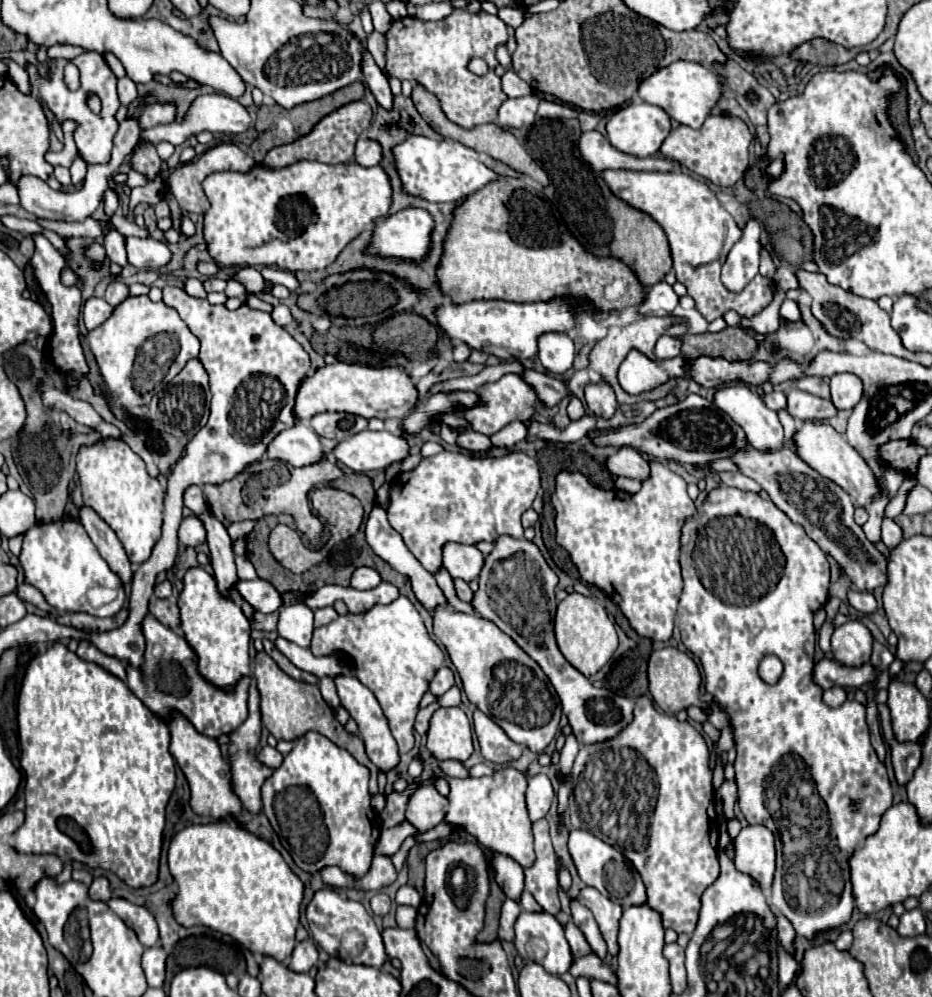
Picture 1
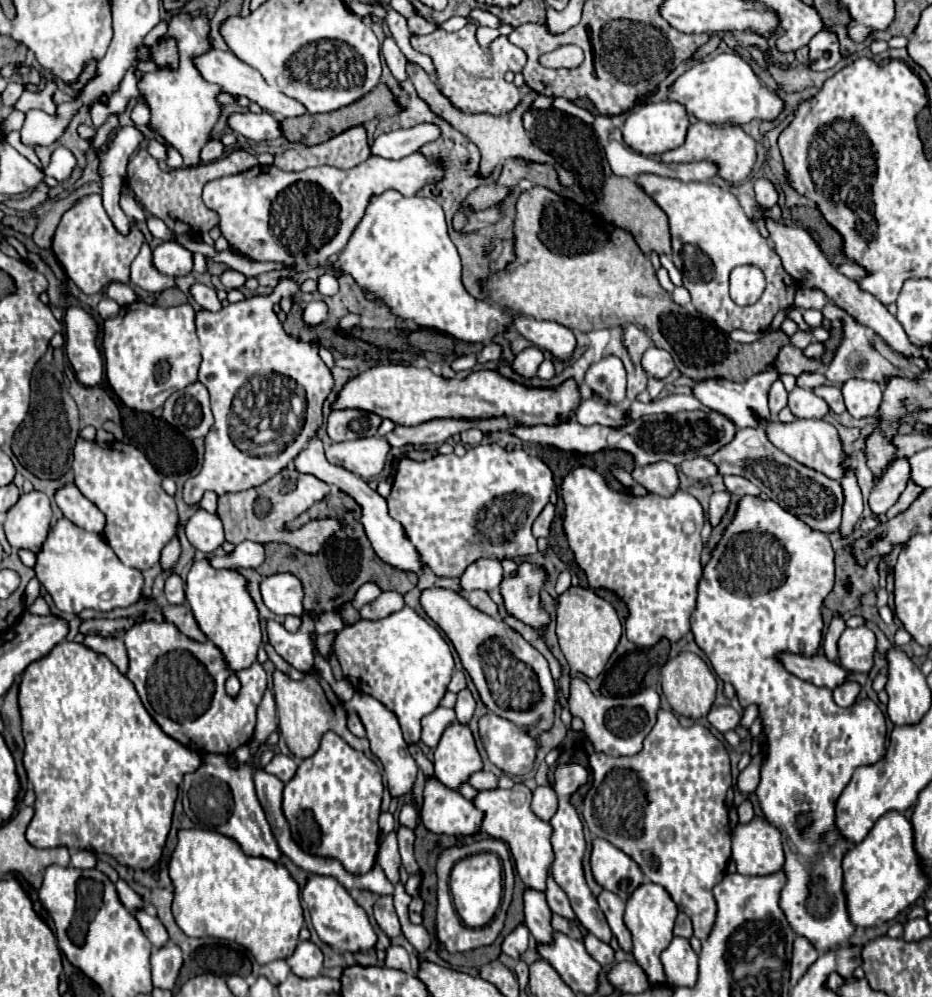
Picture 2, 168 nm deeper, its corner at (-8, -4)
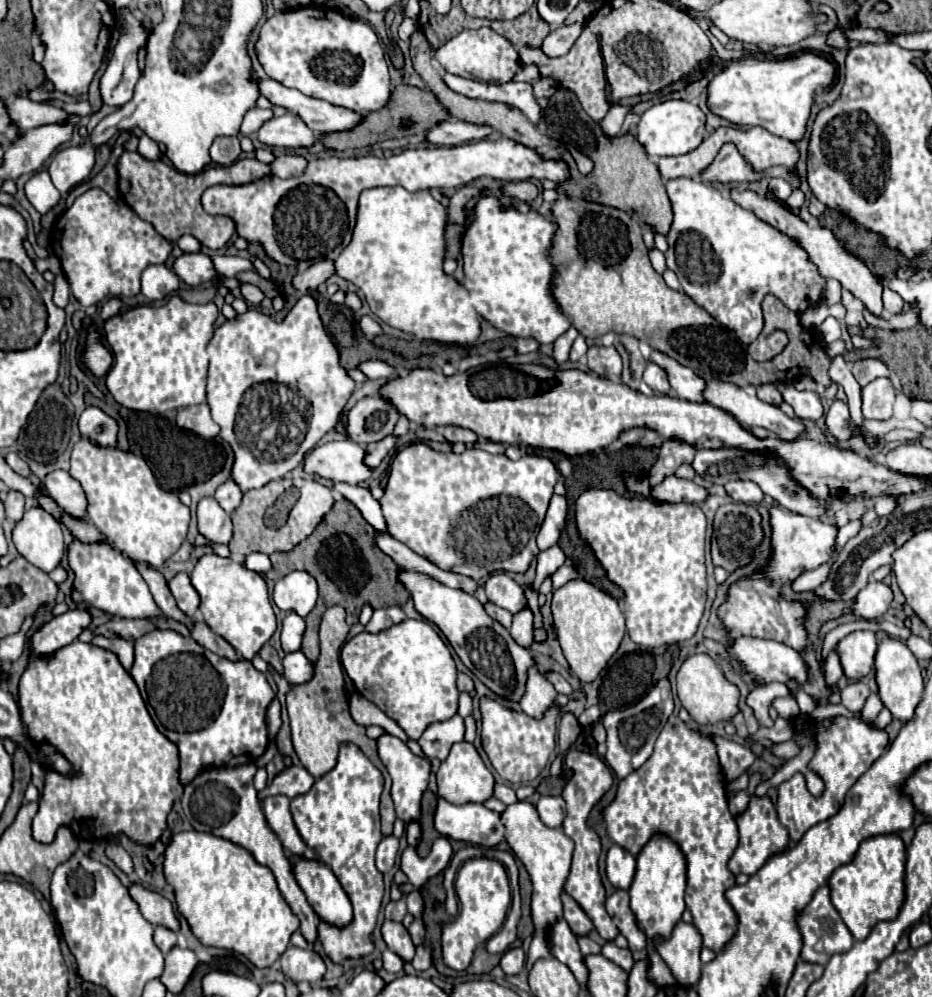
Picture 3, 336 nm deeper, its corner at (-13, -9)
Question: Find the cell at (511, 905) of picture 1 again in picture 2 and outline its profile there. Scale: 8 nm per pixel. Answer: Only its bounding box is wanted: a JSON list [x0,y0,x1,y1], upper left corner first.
[503,925,529,959]

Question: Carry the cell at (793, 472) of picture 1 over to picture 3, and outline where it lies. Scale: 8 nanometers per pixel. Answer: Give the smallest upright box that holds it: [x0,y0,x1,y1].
[692,448,826,518]

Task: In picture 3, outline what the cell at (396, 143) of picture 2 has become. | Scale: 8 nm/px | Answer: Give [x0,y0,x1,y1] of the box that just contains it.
[426,120,490,146]

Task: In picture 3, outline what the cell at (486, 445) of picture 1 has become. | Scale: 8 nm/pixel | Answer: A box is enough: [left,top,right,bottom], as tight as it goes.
[442,426,478,446]

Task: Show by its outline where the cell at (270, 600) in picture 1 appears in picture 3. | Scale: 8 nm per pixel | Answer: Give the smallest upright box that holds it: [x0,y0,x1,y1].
[272,572,318,618]

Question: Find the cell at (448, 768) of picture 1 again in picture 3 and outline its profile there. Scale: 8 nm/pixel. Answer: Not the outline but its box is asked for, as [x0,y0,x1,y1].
[494,784,516,804]

